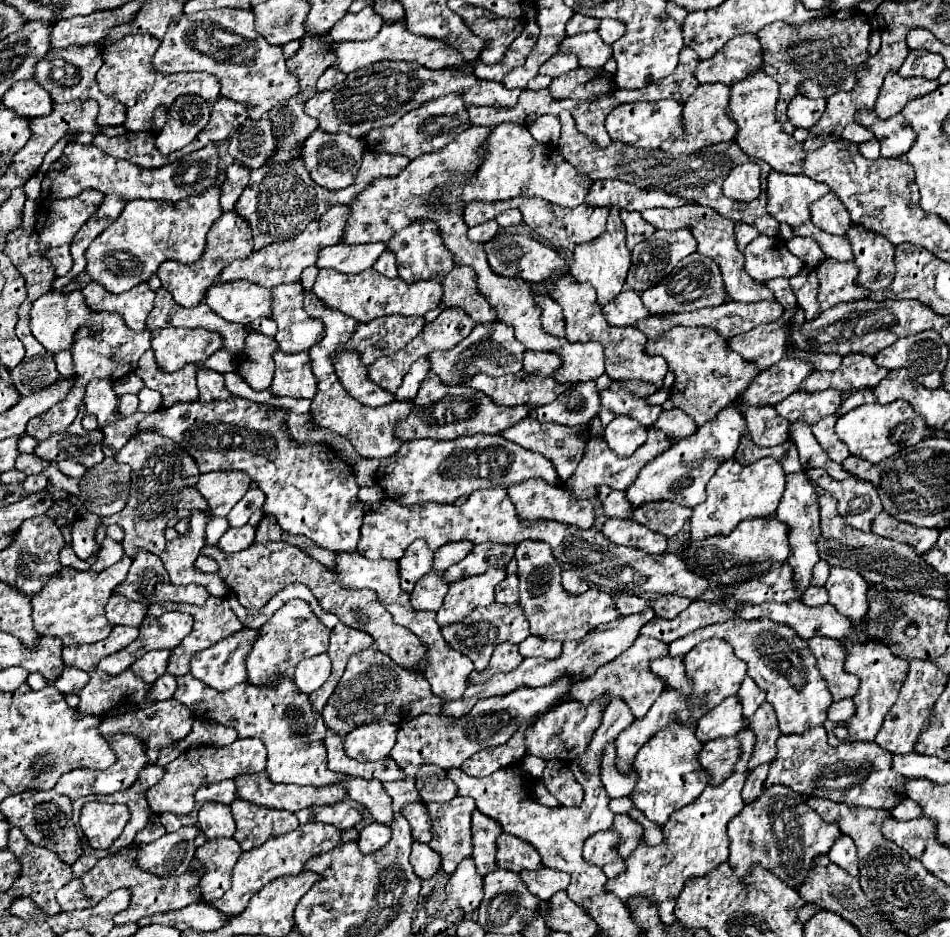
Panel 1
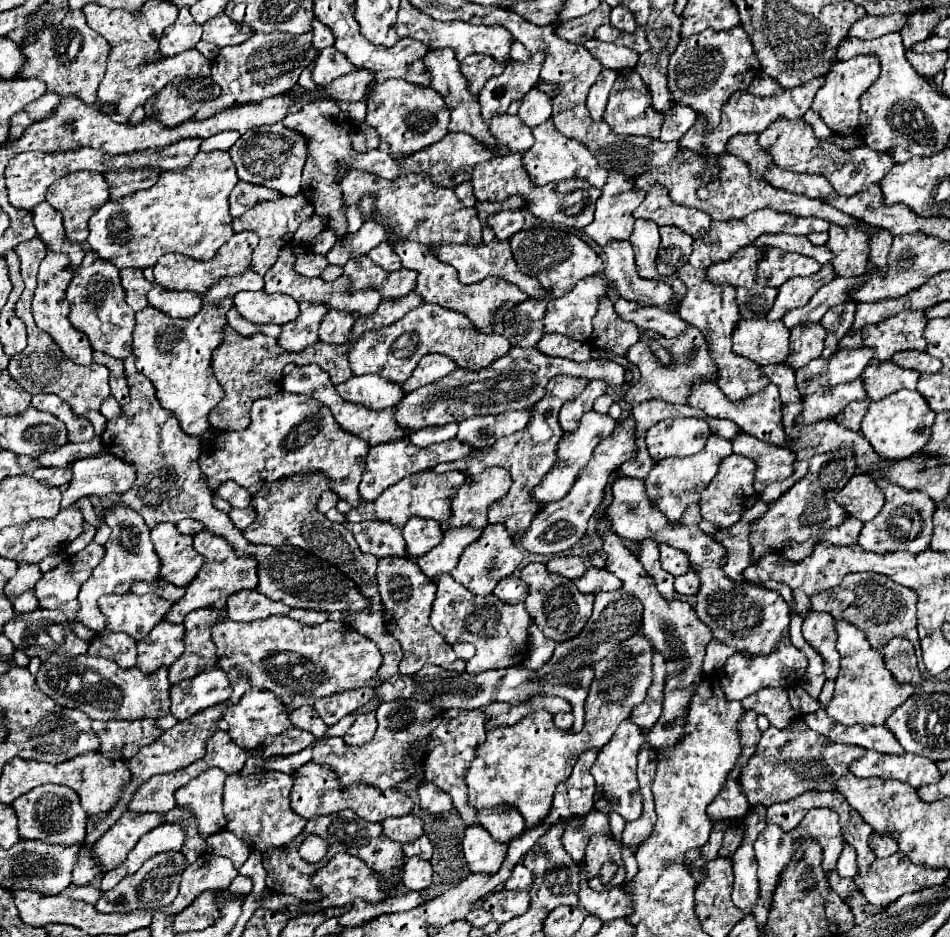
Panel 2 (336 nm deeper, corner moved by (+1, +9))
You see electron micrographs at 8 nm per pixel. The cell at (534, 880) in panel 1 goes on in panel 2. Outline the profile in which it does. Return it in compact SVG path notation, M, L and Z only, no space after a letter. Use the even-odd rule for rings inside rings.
M521 863L513 869L513 875L505 881L505 889L517 889L517 891L529 891L531 885L533 885L533 875Z

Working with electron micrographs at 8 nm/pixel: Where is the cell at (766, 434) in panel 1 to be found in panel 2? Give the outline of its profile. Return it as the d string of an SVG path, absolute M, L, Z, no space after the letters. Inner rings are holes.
M761 209L757 213L751 213L745 219L729 219L729 221L711 221L711 229L705 237L699 237L693 241L693 253L687 261L687 265L679 271L679 279L687 285L687 295L679 303L677 315L687 323L697 327L709 349L711 357L717 367L717 385L725 393L727 399L737 401L745 399L757 391L761 391L769 379L761 375L761 367L755 361L749 361L741 355L735 355L731 351L731 335L733 327L739 323L739 309L735 303L735 287L733 285L715 285L707 281L707 269L713 263L727 261L737 249L751 245L757 237L765 233L789 233L789 235L807 235L811 231L829 231L829 221L825 219L807 219L807 217L793 217L791 213L781 213L775 209Z

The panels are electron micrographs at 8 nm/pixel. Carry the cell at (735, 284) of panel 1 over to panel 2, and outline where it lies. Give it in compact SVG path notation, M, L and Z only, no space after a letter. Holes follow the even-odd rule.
M661 185L653 187L647 193L645 201L635 209L633 217L635 219L649 219L649 221L657 223L659 227L663 227L663 225L679 227L685 233L689 233L693 239L703 237L711 225L711 219L707 213L673 203L667 189Z

